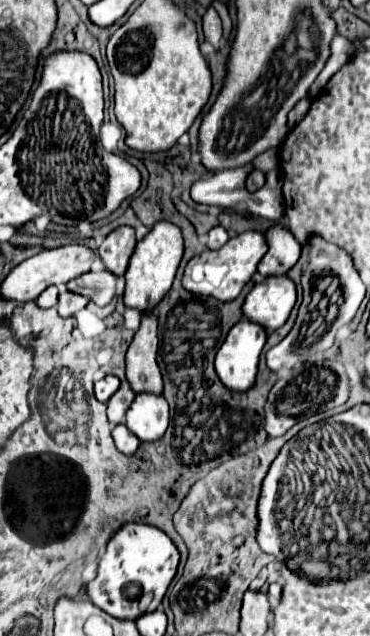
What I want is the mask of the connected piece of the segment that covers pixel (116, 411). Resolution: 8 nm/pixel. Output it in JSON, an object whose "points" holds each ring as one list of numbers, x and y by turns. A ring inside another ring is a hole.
{"points":[[123,382,117,390,117,394,107,402,107,416,111,424,125,422,125,412,129,410,131,402,135,400,135,392,131,392,131,386]]}

